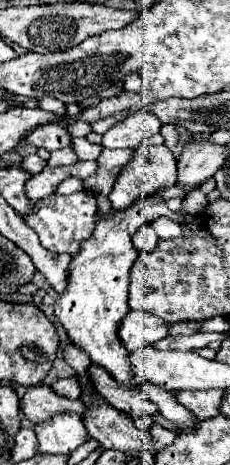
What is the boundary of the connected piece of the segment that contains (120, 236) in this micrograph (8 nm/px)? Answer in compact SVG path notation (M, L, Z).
M153 195L153 199L139 199L139 203L133 203L133 207L125 207L125 211L111 211L107 215L101 215L97 219L95 229L89 239L81 243L81 251L71 257L69 263L69 283L65 291L55 301L55 317L65 327L69 339L79 345L95 365L101 365L107 373L111 373L121 385L127 385L131 389L143 389L145 395L157 403L161 415L167 421L173 421L177 425L185 425L185 431L191 431L197 421L195 417L177 403L173 393L169 393L165 387L157 385L137 385L133 379L131 363L129 363L129 351L121 345L117 337L117 327L121 319L129 313L127 297L129 297L129 271L137 259L137 249L133 247L133 235L135 231L155 221L157 217L173 217L175 221L183 223L187 221L181 215L171 213L167 207L163 207L161 195Z

